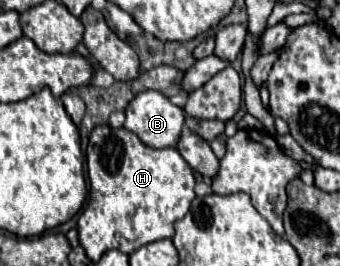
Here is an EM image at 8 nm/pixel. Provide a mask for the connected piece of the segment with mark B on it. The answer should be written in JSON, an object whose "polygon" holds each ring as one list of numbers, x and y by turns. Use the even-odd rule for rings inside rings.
{"polygon":[[159,91,139,93,125,109,125,127,145,145,155,149,173,147,179,141,185,113]]}

